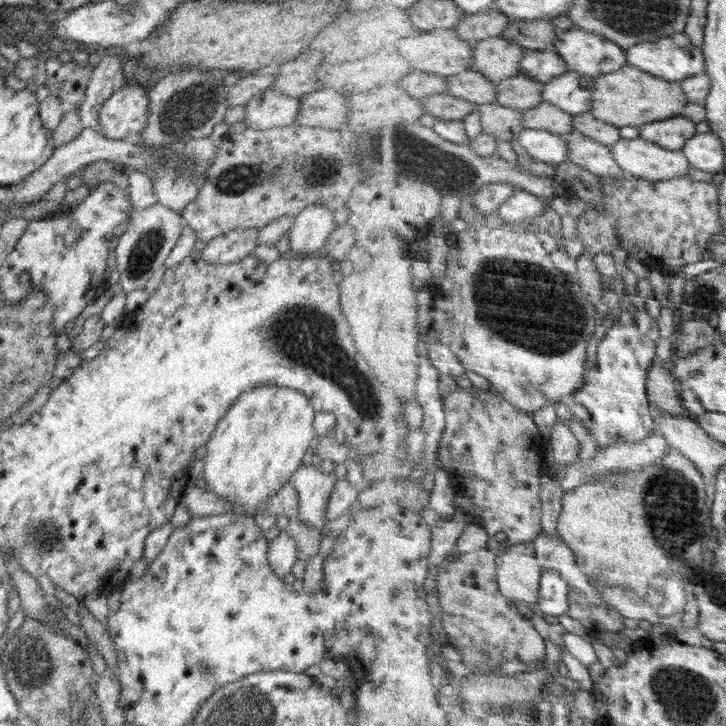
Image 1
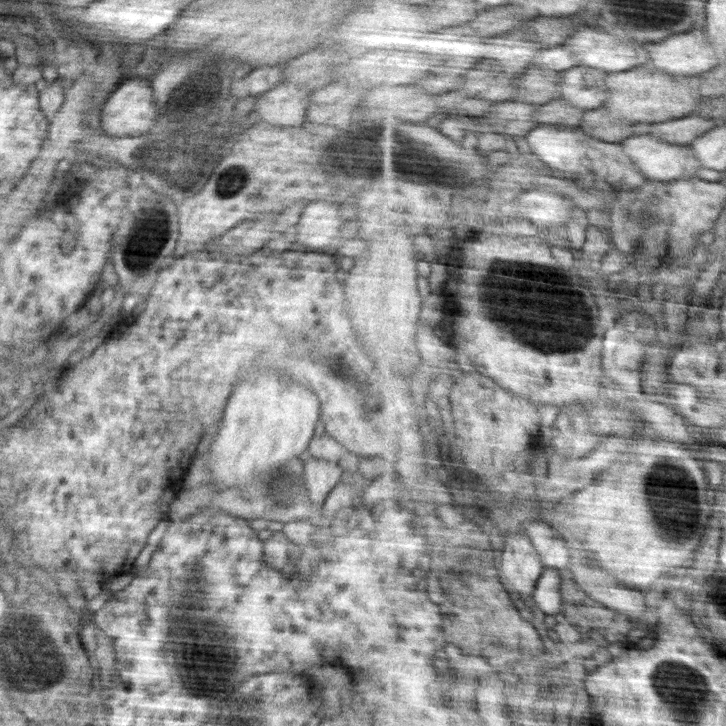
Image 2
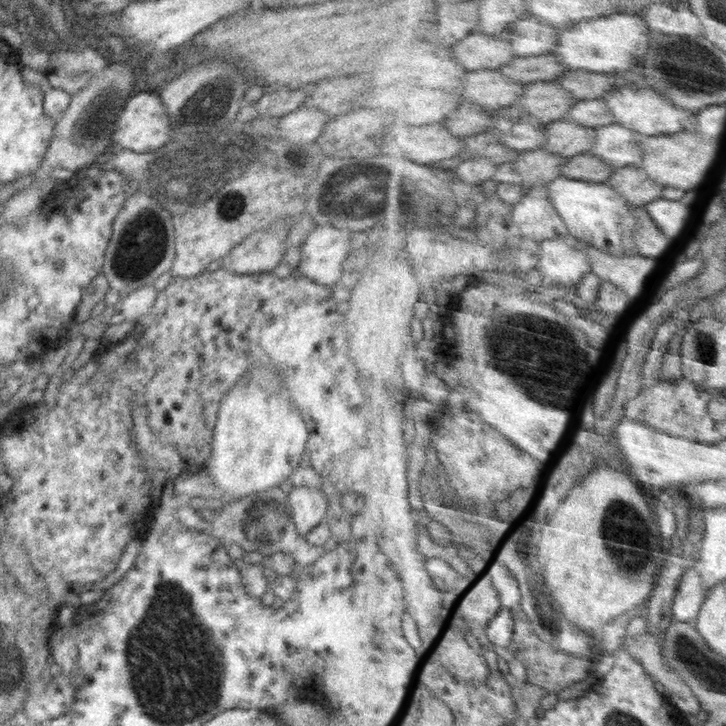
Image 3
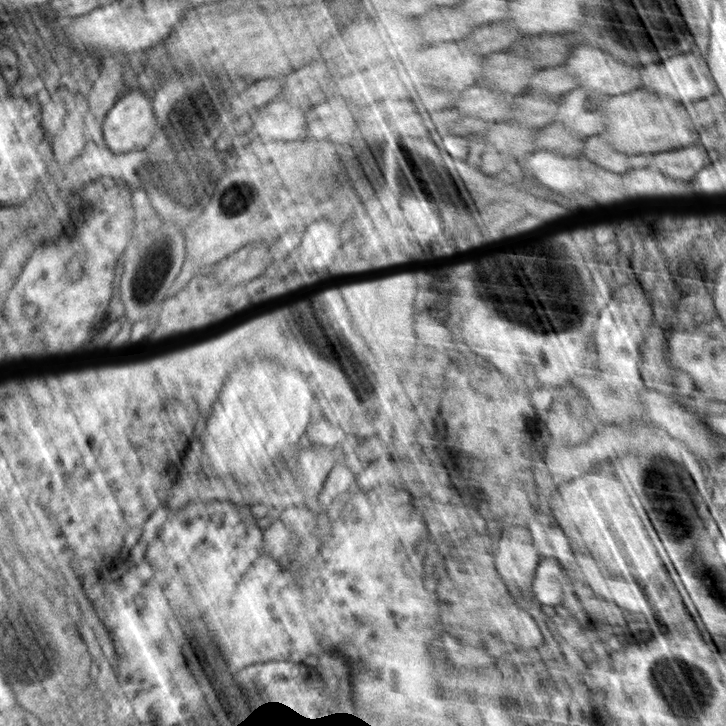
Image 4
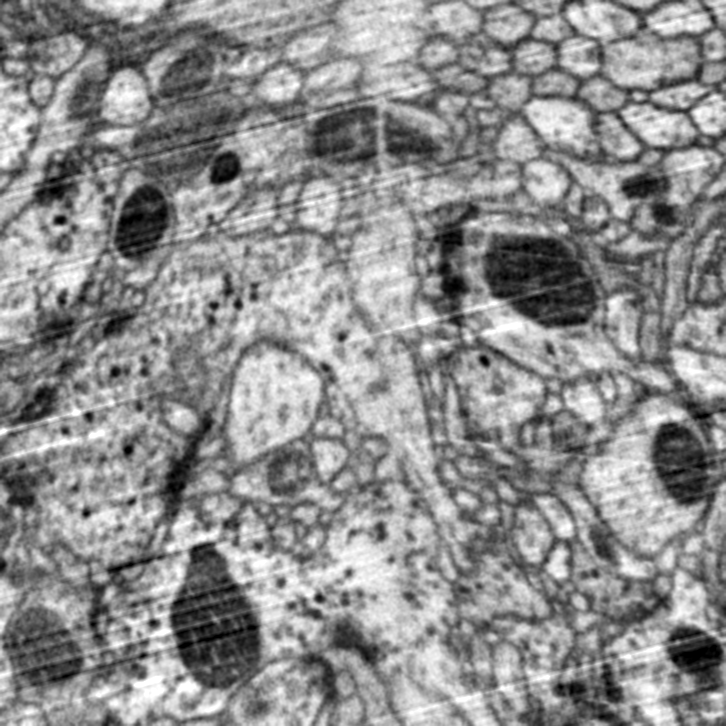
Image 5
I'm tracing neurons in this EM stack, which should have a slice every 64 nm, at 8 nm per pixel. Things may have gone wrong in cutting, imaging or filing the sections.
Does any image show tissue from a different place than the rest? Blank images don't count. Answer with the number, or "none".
none

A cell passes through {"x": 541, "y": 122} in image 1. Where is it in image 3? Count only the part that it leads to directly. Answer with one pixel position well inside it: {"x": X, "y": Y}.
{"x": 589, "y": 167}

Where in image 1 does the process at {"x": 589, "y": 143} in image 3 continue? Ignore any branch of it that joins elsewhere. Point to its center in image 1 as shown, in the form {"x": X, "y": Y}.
{"x": 522, "y": 92}

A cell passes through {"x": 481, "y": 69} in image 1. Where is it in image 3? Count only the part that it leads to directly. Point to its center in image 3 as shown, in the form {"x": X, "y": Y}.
{"x": 549, "y": 102}

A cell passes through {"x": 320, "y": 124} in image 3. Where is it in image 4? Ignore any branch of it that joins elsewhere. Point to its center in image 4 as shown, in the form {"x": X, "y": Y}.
{"x": 281, "y": 120}

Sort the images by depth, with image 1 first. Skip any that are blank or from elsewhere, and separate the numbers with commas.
1, 4, 2, 5, 3

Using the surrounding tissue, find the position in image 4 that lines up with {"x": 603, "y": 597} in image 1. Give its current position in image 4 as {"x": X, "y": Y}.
{"x": 601, "y": 589}

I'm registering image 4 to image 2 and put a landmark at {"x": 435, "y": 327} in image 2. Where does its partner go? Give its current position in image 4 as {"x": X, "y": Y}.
{"x": 431, "y": 307}

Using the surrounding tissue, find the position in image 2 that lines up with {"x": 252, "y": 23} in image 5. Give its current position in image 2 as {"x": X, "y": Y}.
{"x": 264, "y": 38}

